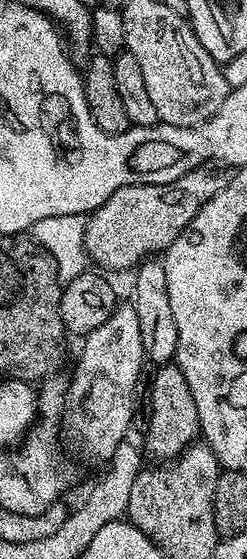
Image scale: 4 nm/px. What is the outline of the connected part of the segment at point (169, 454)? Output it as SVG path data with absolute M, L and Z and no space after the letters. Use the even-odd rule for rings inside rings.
M175 362L155 368L152 388L148 391L148 432L144 435L143 450L152 461L175 461L180 455L201 438L198 409L190 394L190 385ZM148 450L148 451L147 451Z

